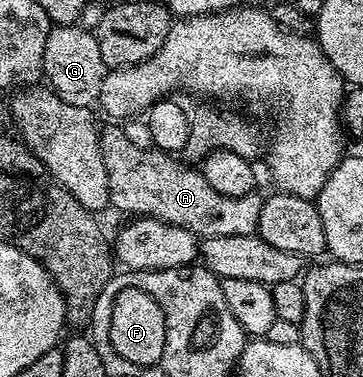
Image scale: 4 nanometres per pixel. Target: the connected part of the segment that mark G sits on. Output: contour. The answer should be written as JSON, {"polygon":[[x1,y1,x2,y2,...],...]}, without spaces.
{"polygon":[[58,24,50,28,44,45,42,76,50,90,63,101,69,105,92,108,101,98,106,70,98,39,92,30,87,31,76,24]]}

